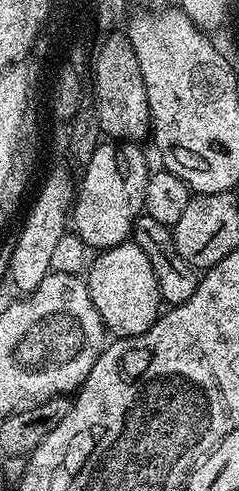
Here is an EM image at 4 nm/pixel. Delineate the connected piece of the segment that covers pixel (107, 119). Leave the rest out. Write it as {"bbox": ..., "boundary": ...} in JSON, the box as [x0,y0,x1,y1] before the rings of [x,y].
{"bbox":[90,33,148,141],"boundary":[[[115,33],[99,40],[102,51],[94,51],[98,56],[98,69],[102,77],[91,81],[90,89],[96,94],[95,118],[100,124],[100,130],[109,140],[132,141],[132,125],[128,123],[144,123],[144,107],[148,104],[146,85],[142,81],[142,69],[138,65],[138,57],[134,53],[132,43],[127,34]]]}

